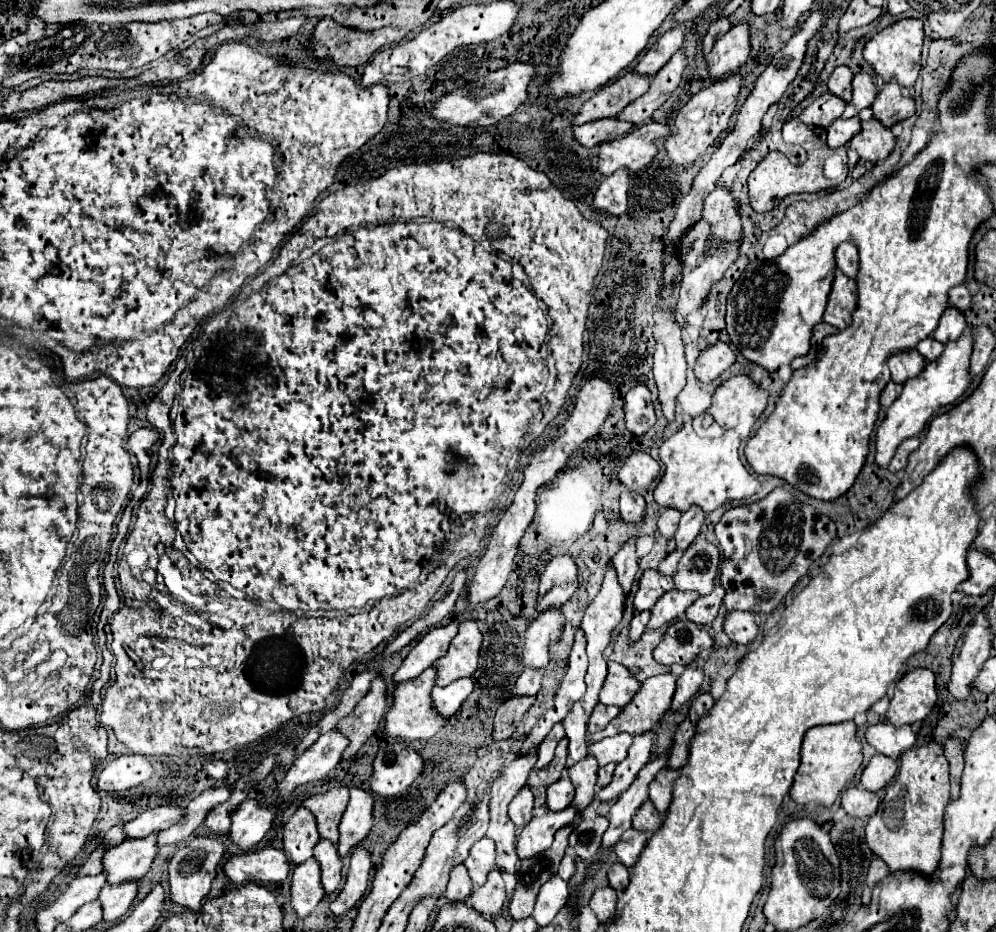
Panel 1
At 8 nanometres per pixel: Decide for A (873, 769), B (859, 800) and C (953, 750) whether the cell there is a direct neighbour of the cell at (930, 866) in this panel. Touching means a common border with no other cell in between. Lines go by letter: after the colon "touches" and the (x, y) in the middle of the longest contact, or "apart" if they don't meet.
A: touches (896, 773)
B: touches (876, 811)
C: touches (948, 772)

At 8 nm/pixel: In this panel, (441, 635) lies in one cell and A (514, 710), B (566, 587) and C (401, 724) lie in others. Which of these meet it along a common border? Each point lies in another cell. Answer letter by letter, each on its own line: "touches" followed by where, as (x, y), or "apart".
A: apart
B: apart
C: touches (417, 676)

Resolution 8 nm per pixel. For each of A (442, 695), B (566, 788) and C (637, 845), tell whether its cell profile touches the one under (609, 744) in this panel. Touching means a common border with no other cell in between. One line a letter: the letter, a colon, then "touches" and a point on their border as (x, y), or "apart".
A: apart
B: apart
C: apart

